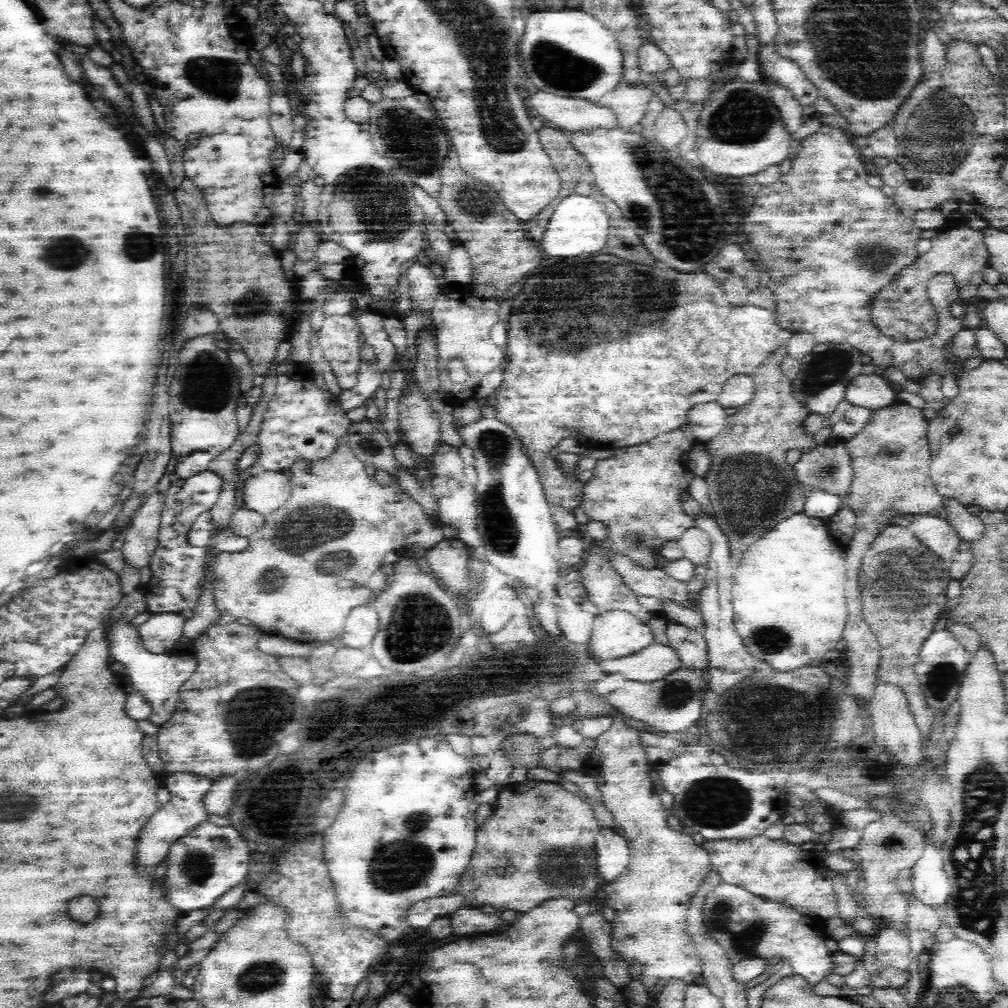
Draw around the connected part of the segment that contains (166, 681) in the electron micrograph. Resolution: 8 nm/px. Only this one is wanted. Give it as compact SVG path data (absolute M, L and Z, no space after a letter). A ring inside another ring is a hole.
M114 606L108 616L104 616L104 620L100 622L100 628L104 628L104 636L106 642L110 646L110 654L114 662L120 662L124 666L124 674L130 678L132 686L136 690L140 690L146 700L152 704L152 714L150 714L150 722L154 722L156 726L166 724L178 704L178 692L180 686L184 686L186 680L192 678L192 674L196 672L198 660L194 658L194 654L178 654L178 652L164 652L164 654L152 654L148 652L148 648L144 648L144 642L140 640L140 626L134 626L130 616L116 616L116 610L120 606Z

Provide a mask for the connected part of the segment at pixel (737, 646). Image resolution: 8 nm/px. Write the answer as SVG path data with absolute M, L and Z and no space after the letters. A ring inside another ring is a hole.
M704 512L700 516L696 516L694 520L696 520L696 528L702 528L712 542L712 554L708 560L708 572L704 576L706 582L700 592L700 610L698 612L704 618L702 630L704 630L704 638L708 642L708 654L710 654L708 672L706 672L706 676L710 676L708 688L712 688L712 692L716 696L722 696L730 688L738 686L742 680L748 680L750 676L754 676L758 660L756 660L756 656L752 656L752 652L748 652L748 646L744 644L744 638L736 630L736 622L734 622L734 604L732 604L732 568L734 568L734 564L732 564L730 542L724 536L722 528L716 524L716 520L706 516Z

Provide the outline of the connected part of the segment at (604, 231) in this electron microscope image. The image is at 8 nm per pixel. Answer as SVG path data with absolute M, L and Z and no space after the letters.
M572 194L556 206L556 212L550 218L548 232L544 234L544 240L540 240L540 246L546 250L548 256L580 256L580 254L596 254L606 246L608 240L608 230L610 230L610 218L606 216L608 210L604 210L602 204L594 202L590 196L580 196Z

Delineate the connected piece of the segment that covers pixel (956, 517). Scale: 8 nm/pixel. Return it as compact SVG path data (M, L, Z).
M944 500L944 510L948 512L948 522L952 524L952 528L956 530L958 538L962 542L968 544L976 544L976 540L980 540L984 536L984 522L980 520L980 516L974 516L966 510L964 504L960 504L958 500Z

